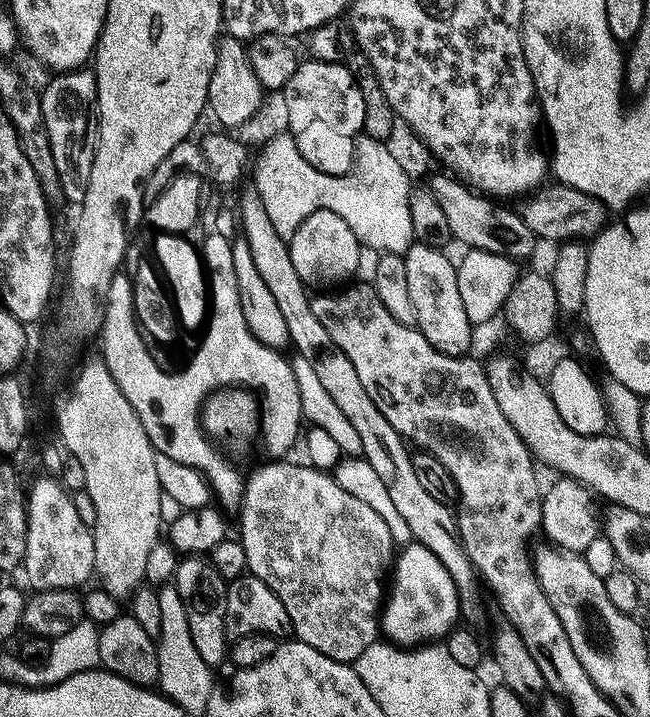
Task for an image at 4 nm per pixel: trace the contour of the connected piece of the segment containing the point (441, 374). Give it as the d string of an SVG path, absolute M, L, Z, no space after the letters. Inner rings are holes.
M356 282L339 294L317 295L312 309L334 338L334 346L354 362L354 370L358 370L366 394L374 398L374 406L382 410L386 422L398 430L404 441L409 440L408 432L424 432L435 437L436 442L444 442L444 428L456 428L468 442L473 440L472 432L515 430L498 406L485 365L473 358L439 352L419 328L392 317L371 283Z

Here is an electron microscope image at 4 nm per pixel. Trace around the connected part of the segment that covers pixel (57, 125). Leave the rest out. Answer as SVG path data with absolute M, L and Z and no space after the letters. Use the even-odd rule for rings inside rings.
M77 70L56 74L42 88L40 101L54 150L54 163L58 165L58 178L67 203L83 206L90 190L90 174L94 174L96 142L100 138L100 111L98 111L98 82L92 70Z

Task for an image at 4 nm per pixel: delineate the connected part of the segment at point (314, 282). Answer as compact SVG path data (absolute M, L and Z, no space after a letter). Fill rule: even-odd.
M315 212L306 218L306 222L302 222L302 226L292 236L288 253L294 262L294 270L298 270L298 278L302 278L308 289L336 290L347 285L357 275L361 247L354 230L350 230L350 226L346 226L338 214Z

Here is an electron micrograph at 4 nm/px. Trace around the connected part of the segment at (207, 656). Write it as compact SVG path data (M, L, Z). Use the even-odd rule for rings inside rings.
M184 558L179 561L174 586L178 590L178 594L182 596L182 602L186 606L186 619L190 622L190 634L194 637L194 647L197 648L202 662L206 662L206 666L210 666L213 670L220 670L224 660L226 664L230 656L230 637L228 635L228 627L226 626L228 585L229 581L224 580L211 559Z

